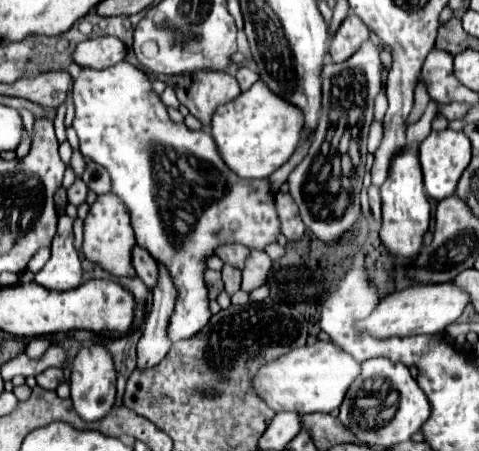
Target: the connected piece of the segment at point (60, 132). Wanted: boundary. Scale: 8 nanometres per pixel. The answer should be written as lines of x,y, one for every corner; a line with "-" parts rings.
61,104
57,108
57,114
56,117
54,118
55,134
59,143
62,143
66,140
66,127
64,124
65,113
66,113
65,106
64,104

